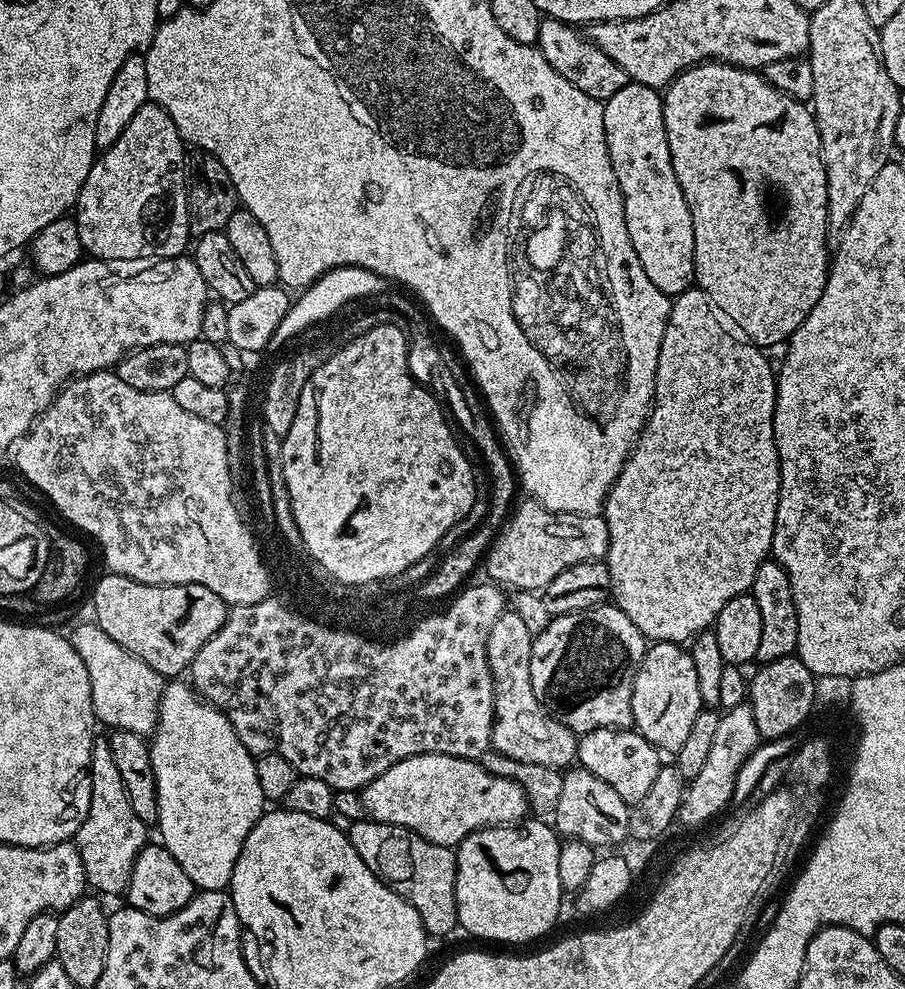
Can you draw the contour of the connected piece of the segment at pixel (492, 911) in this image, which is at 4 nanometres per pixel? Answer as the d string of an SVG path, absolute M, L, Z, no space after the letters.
M540 820L527 821L528 832L519 832L516 826L501 826L499 828L481 828L478 832L471 832L455 849L458 870L456 880L456 919L461 929L465 928L472 936L481 936L484 940L501 940L504 944L524 944L527 940L536 940L544 936L556 924L556 916L561 915L562 889L559 882L559 854L562 847L561 837L551 823L543 824Z

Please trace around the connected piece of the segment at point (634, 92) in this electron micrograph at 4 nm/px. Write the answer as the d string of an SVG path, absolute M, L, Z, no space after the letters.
M629 82L612 97L603 101L604 133L608 143L610 162L618 178L620 192L624 196L624 215L628 218L630 242L646 270L646 278L658 286L670 298L685 292L696 271L694 258L694 226L682 186L672 165L672 155L668 145L668 131L664 125L664 102L655 88Z

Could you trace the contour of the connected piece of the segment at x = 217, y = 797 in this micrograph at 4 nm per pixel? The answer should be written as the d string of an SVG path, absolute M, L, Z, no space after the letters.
M176 678L165 683L164 690L160 693L160 709L154 735L150 740L158 802L157 821L253 820L255 824L258 823L266 811L266 801L262 786L258 786L256 760L232 729L228 717L215 704L201 698L191 683L183 684L182 681L183 679Z

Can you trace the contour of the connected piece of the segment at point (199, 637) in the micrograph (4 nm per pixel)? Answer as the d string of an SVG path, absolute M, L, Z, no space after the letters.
M107 574L96 584L92 592L92 608L96 611L95 624L118 646L122 646L130 654L142 658L156 672L165 678L176 678L180 671L191 669L192 660L206 646L206 642L220 629L228 618L229 605L224 603L218 594L206 590L206 586L197 584L143 584L131 580L128 576Z

